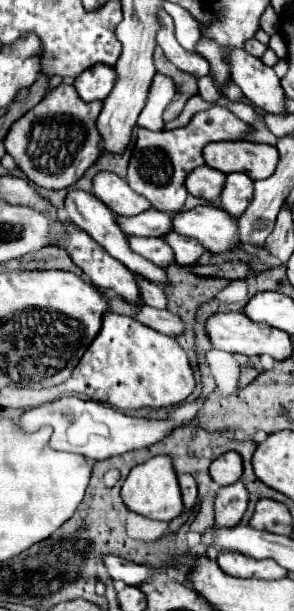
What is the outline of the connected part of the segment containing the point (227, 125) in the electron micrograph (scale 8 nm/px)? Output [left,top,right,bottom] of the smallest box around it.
[128,105,254,213]

